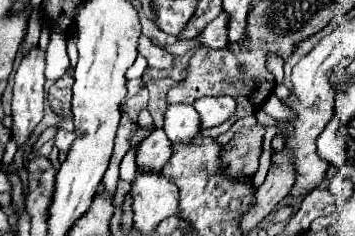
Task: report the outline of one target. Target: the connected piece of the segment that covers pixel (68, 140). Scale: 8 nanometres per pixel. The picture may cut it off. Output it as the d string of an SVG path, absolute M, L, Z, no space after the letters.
M59 128L57 134L55 134L55 146L57 146L59 152L67 154L69 148L71 148L71 144L73 144L73 140L75 140L75 134L73 132L65 132L63 128Z

